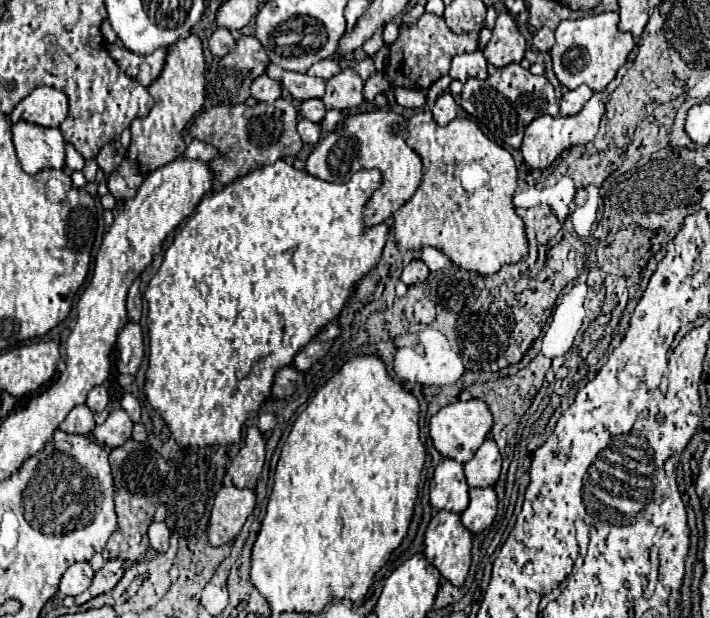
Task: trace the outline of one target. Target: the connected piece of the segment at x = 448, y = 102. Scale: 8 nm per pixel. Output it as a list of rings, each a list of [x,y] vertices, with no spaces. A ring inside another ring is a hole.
[[[445,92],[437,98],[435,106],[433,106],[433,118],[437,124],[445,126],[449,124],[453,118],[457,116],[457,106],[455,106],[455,100],[451,96],[451,92]]]

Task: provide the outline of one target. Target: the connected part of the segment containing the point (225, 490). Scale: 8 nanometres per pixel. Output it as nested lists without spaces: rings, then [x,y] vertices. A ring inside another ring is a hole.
[[[233,484],[223,486],[213,502],[207,538],[211,546],[231,544],[241,532],[247,516],[255,508],[255,492],[249,488],[237,488]]]

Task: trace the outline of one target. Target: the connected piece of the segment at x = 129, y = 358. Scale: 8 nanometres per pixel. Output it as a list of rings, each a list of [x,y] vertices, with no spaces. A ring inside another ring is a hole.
[[[127,320],[127,324],[119,330],[117,348],[119,348],[119,364],[117,364],[119,372],[121,374],[135,374],[139,370],[139,364],[145,354],[143,332],[137,322]]]

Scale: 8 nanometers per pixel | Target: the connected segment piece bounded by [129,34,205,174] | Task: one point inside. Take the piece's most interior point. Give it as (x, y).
(179, 92)

